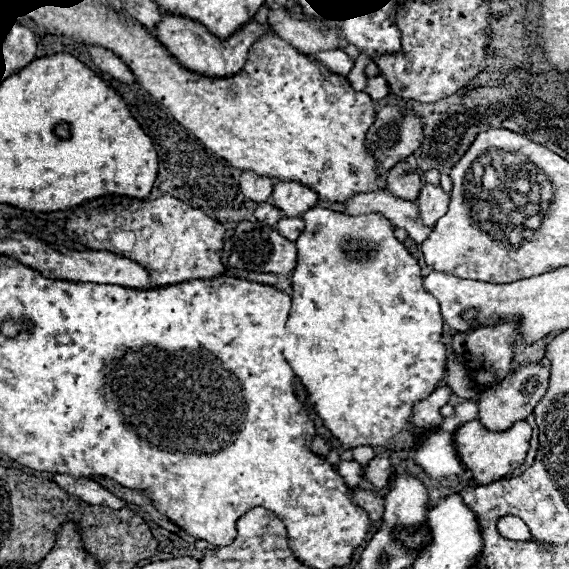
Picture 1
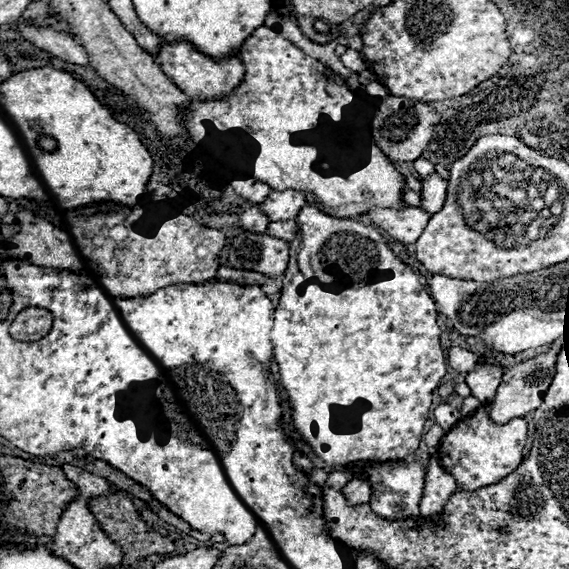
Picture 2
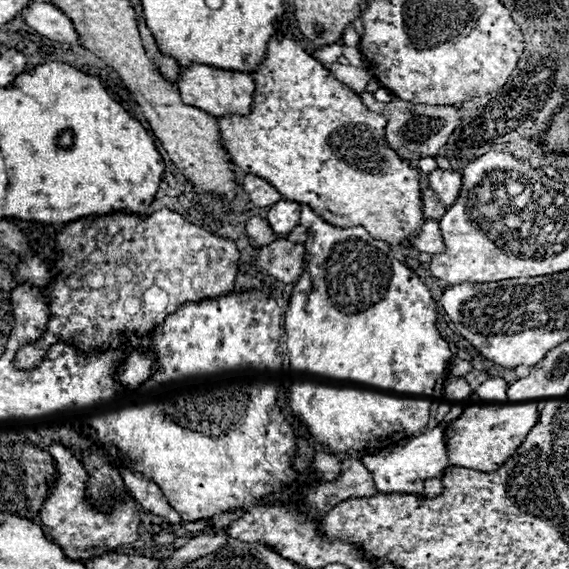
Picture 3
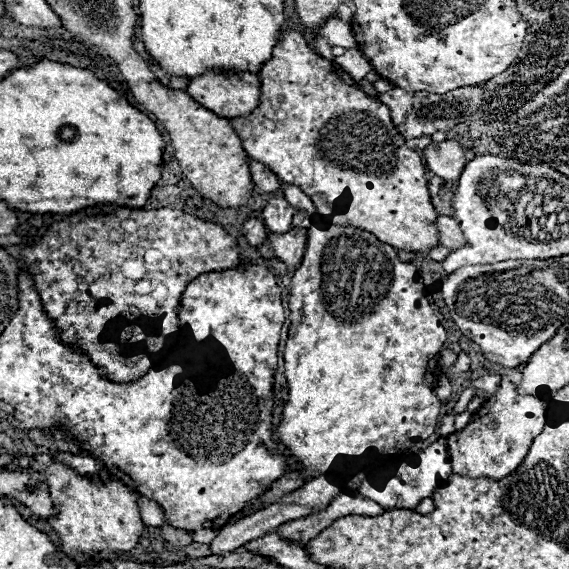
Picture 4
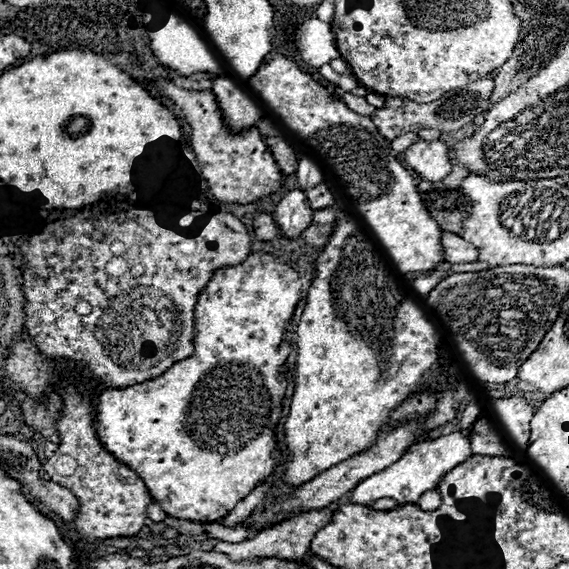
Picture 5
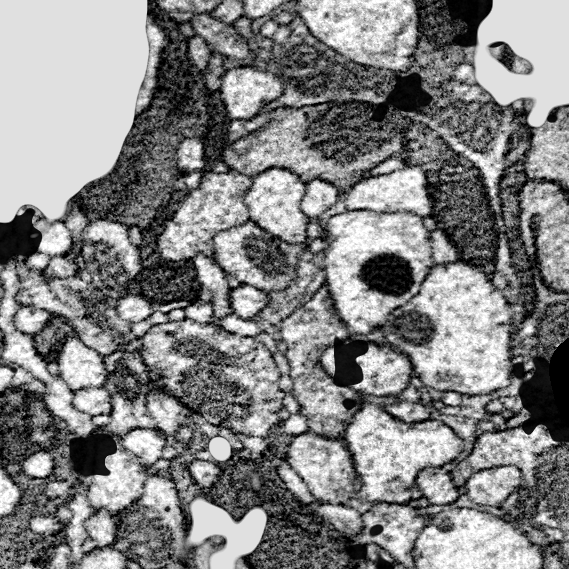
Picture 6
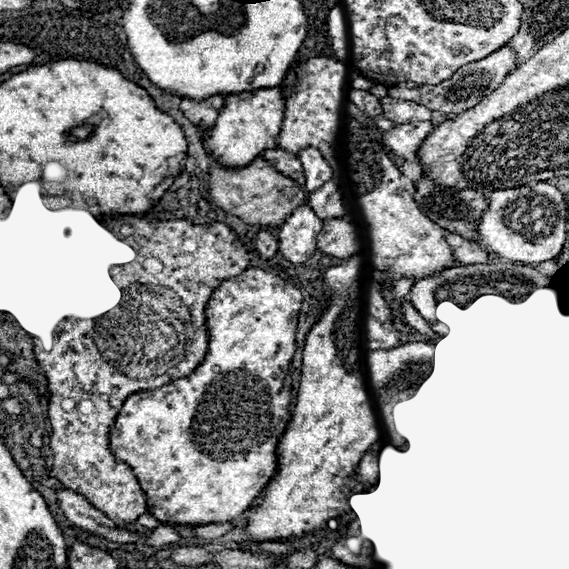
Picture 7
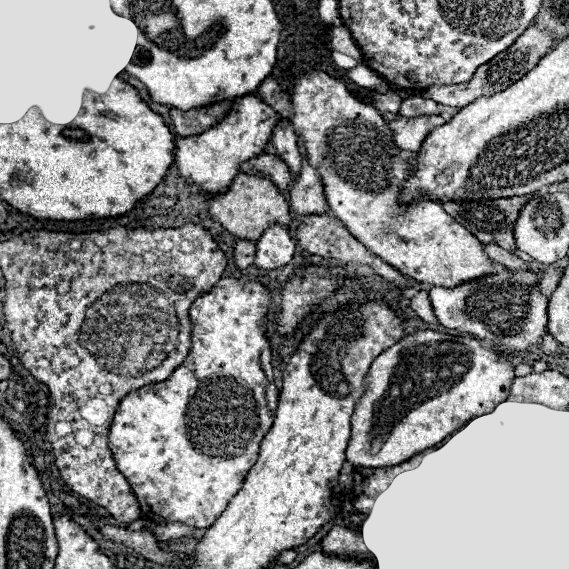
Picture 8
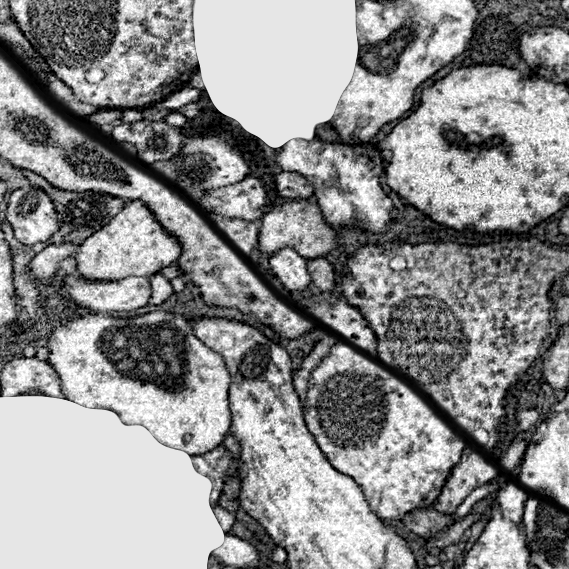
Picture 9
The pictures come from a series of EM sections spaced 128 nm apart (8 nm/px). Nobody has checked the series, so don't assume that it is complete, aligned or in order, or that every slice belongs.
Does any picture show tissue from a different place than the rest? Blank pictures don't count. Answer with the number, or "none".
6

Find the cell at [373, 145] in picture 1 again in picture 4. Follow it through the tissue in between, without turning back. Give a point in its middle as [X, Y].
[415, 114]

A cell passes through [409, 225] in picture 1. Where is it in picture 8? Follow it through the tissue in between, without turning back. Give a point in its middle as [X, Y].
[499, 255]

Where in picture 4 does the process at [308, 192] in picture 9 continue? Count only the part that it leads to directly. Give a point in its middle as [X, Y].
[263, 176]

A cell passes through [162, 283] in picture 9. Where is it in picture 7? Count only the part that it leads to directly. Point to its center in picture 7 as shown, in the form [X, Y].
[414, 319]

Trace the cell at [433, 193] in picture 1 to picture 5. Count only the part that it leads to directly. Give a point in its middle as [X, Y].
[431, 159]

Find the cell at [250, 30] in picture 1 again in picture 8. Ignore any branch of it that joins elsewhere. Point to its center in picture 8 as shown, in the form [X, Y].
[212, 160]

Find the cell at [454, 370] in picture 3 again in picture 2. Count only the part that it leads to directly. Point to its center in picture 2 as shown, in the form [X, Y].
[464, 362]

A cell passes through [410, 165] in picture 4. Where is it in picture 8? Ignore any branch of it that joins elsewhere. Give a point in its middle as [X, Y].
[363, 175]

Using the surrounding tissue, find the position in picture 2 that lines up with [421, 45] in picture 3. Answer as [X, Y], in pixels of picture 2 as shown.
[417, 38]

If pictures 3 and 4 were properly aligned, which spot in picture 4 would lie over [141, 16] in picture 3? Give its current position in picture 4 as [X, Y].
[141, 12]

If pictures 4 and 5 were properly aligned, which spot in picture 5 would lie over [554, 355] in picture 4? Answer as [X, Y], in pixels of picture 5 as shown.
[537, 368]

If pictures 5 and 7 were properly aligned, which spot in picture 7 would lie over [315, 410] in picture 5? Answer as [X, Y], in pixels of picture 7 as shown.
[322, 419]

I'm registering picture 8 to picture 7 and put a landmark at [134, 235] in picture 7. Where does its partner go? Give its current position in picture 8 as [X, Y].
[123, 235]

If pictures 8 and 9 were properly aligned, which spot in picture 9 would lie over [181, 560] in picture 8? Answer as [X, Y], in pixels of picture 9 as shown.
[395, 550]

